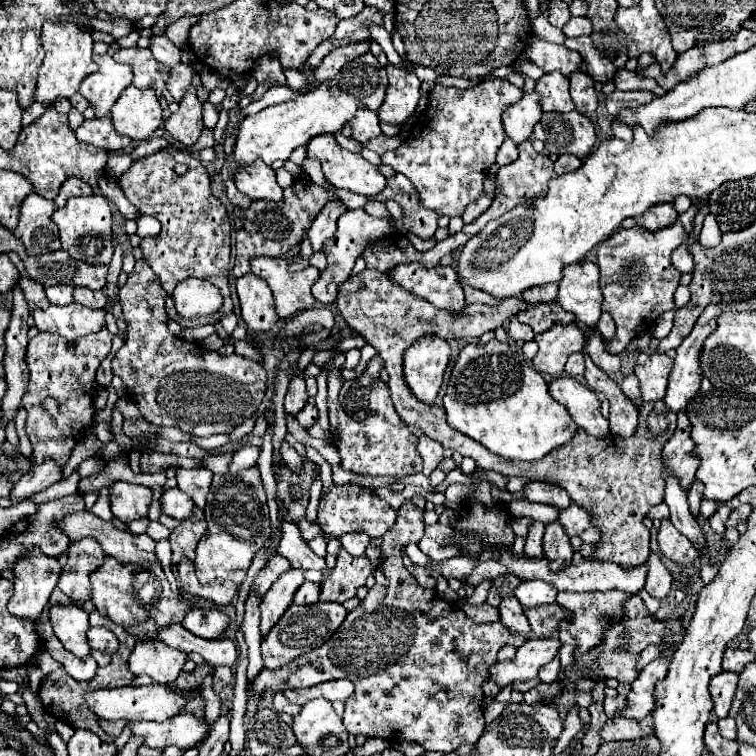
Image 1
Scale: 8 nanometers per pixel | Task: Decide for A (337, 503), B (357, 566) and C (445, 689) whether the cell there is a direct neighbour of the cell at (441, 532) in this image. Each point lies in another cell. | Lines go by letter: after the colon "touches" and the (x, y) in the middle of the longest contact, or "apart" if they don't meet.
A: apart
B: apart
C: touches (423, 535)

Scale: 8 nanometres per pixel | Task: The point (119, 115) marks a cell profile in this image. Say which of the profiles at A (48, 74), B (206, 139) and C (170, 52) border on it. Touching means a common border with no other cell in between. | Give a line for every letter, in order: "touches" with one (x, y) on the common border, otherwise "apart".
A: apart
B: apart
C: apart

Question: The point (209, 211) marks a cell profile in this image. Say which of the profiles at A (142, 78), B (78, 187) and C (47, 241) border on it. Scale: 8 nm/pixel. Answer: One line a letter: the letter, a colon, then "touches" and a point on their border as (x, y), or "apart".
A: apart
B: apart
C: apart

